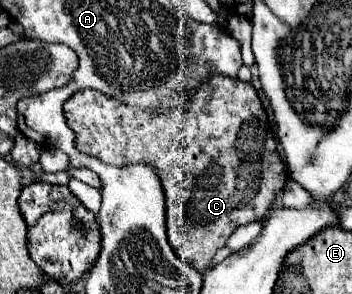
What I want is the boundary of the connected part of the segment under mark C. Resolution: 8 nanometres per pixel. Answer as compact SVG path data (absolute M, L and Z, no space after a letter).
M211 75L195 93L187 109L171 109L165 113L149 113L121 105L95 89L75 93L65 103L67 125L75 129L75 145L79 151L93 155L111 165L133 165L139 161L157 167L167 205L167 235L173 251L199 273L205 273L229 235L245 223L261 221L275 195L285 187L287 169L277 153L275 137L269 129L267 113L257 97L257 91L239 79Z

